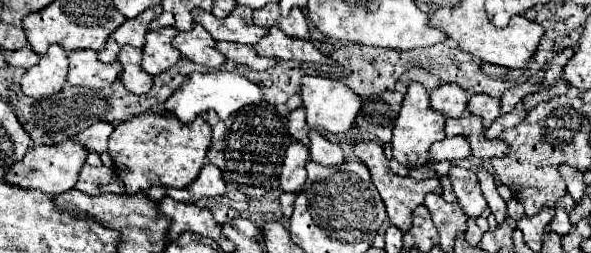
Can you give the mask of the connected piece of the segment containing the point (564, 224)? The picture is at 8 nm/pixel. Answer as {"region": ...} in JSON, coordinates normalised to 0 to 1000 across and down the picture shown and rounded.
{"region":[[[953,787],[949,810],[942,810],[939,826],[942,826],[942,842],[939,842],[936,874],[929,881],[929,905],[939,913],[939,921],[946,921],[946,929],[956,929],[956,921],[963,921],[963,905],[966,905],[966,874],[963,874],[963,834],[966,834],[966,818],[956,810],[956,787]]]}

